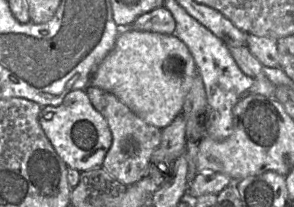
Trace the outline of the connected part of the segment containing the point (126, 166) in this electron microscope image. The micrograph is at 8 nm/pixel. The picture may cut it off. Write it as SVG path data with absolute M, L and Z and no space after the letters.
M90 85L85 91L93 107L106 119L112 134L112 144L102 168L126 186L135 184L145 174L148 162L160 144L161 129L143 121L113 94Z

